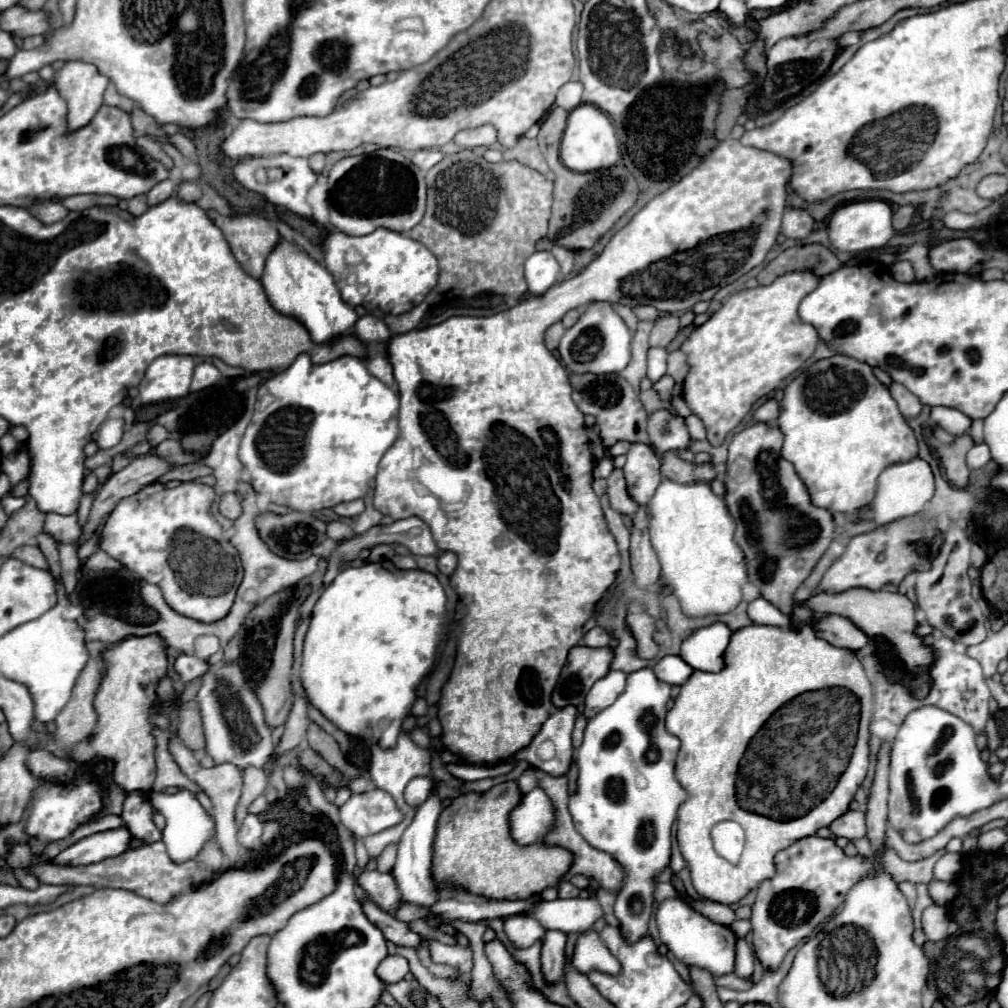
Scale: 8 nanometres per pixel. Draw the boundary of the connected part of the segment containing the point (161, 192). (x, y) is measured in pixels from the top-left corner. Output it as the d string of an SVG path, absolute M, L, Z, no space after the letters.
M166 179L166 181L158 183L158 185L154 185L154 187L148 191L148 205L158 205L158 203L166 201L168 197L174 195L174 189L176 189L176 185L174 185L172 179Z

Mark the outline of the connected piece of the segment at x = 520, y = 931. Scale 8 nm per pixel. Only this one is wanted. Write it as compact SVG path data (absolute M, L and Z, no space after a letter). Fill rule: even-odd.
M520 915L505 919L504 929L516 947L528 947L536 941L541 941L546 933L536 919L520 917Z

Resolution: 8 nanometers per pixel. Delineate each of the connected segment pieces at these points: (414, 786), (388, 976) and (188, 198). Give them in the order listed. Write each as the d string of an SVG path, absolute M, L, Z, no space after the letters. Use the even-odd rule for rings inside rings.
M416 777L406 785L404 797L408 801L408 805L418 807L422 805L422 801L426 801L426 797L430 797L430 789L434 789L436 781L432 777Z
M388 955L380 967L378 967L378 977L384 981L384 983L396 983L400 979L406 977L406 973L410 971L408 967L408 961L400 955Z
M182 181L178 185L178 199L186 201L186 203L194 203L202 197L202 187L194 181Z

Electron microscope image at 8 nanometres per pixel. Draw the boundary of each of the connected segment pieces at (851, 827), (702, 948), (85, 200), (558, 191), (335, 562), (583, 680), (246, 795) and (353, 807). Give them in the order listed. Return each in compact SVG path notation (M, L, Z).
M848 811L830 825L836 837L862 839L866 837L866 815L862 811Z
M666 899L664 903L660 903L658 913L656 913L656 921L658 921L662 943L668 945L668 949L684 965L706 969L712 977L720 977L720 975L726 975L726 973L734 971L736 935L732 933L730 927L712 923L708 917L694 911L682 899Z
M72 195L60 199L62 205L66 205L68 211L82 211L94 205L116 205L118 199L112 195Z
M556 107L550 111L540 127L538 143L546 157L548 167L554 171L554 205L550 217L548 239L556 245L568 249L592 249L594 243L636 203L638 183L628 167L614 165L610 169L600 169L594 173L576 173L562 165L558 157L558 129L566 127L568 111Z
M406 517L406 519L394 521L394 523L390 523L390 525L378 525L378 527L368 529L364 535L358 535L358 537L354 537L354 539L348 539L348 541L340 543L340 547L332 551L332 555L328 557L328 571L326 571L326 575L324 575L324 585L330 585L330 583L334 581L334 577L338 575L338 569L340 569L340 563L342 563L342 561L352 561L352 559L358 557L358 553L360 553L362 549L372 549L372 547L376 547L376 545L380 545L380 543L388 543L388 545L390 545L390 543L400 543L400 545L408 547L412 555L434 555L434 553L438 551L436 543L434 543L434 539L432 539L430 527L428 527L420 517Z
M576 645L568 653L568 661L564 665L560 683L556 683L556 689L552 693L552 703L556 707L566 705L584 705L584 697L590 691L590 687L608 675L610 671L610 657L614 657L612 647L598 647L590 649L586 645Z
M248 767L244 771L244 787L242 787L242 799L240 799L240 805L236 809L236 821L242 821L248 811L246 807L266 791L268 787L268 777L264 775L264 771L256 769L256 767Z
M380 789L352 795L340 807L340 823L358 839L394 827L402 821L402 817L404 815L396 807L394 799Z

